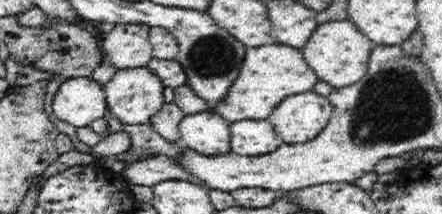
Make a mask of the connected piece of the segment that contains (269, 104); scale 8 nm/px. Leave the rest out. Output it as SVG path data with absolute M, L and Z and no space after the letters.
M275 41L272 44L248 48L241 72L233 87L229 89L229 96L212 107L211 111L220 114L229 122L244 119L267 120L274 108L286 97L312 92L318 80L320 79L317 73L306 64L306 59L299 49Z

